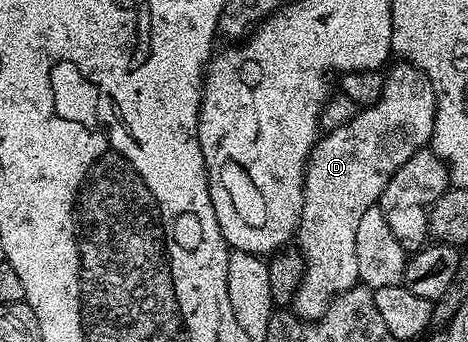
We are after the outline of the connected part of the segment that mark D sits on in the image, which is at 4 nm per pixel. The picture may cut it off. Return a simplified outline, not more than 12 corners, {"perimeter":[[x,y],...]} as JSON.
{"perimeter":[[392,65],[303,173],[293,313],[359,282],[357,220],[433,136],[435,93]]}

